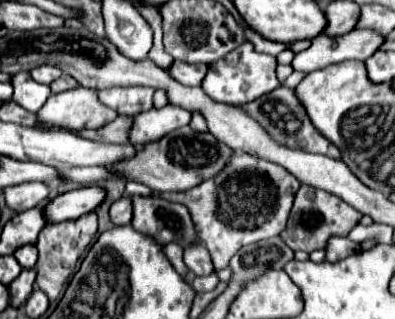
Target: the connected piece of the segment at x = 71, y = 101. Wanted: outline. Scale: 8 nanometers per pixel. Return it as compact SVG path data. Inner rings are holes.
M78 86L60 94L52 94L46 104L38 110L38 126L50 128L60 126L64 130L82 130L82 128L102 128L112 122L118 114L104 106L96 90Z

